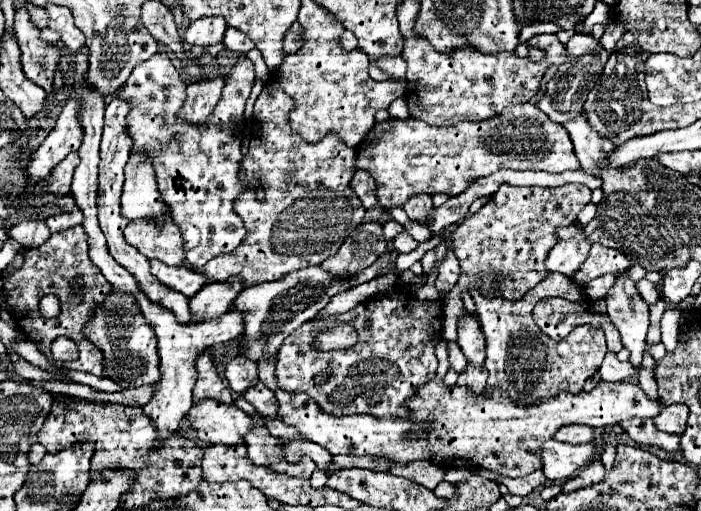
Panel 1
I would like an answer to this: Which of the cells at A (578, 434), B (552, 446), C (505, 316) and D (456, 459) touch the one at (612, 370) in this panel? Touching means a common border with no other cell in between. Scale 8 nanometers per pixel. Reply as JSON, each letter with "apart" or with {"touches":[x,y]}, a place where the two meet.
{"A":"apart","B":"apart","C":{"touches":[602,361]},"D":{"touches":[613,381]}}

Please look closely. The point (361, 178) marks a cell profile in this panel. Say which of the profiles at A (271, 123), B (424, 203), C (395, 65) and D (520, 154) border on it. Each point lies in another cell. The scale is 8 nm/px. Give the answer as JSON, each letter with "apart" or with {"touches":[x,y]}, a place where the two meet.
{"A":{"touches":[355,192]},"B":"apart","C":"apart","D":{"touches":[374,181]}}

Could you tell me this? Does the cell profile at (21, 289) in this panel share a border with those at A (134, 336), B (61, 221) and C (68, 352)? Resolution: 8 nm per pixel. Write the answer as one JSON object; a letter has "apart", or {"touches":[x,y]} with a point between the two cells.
{"A":{"touches":[90,340]},"B":{"touches":[67,228]},"C":{"touches":[68,339]}}

